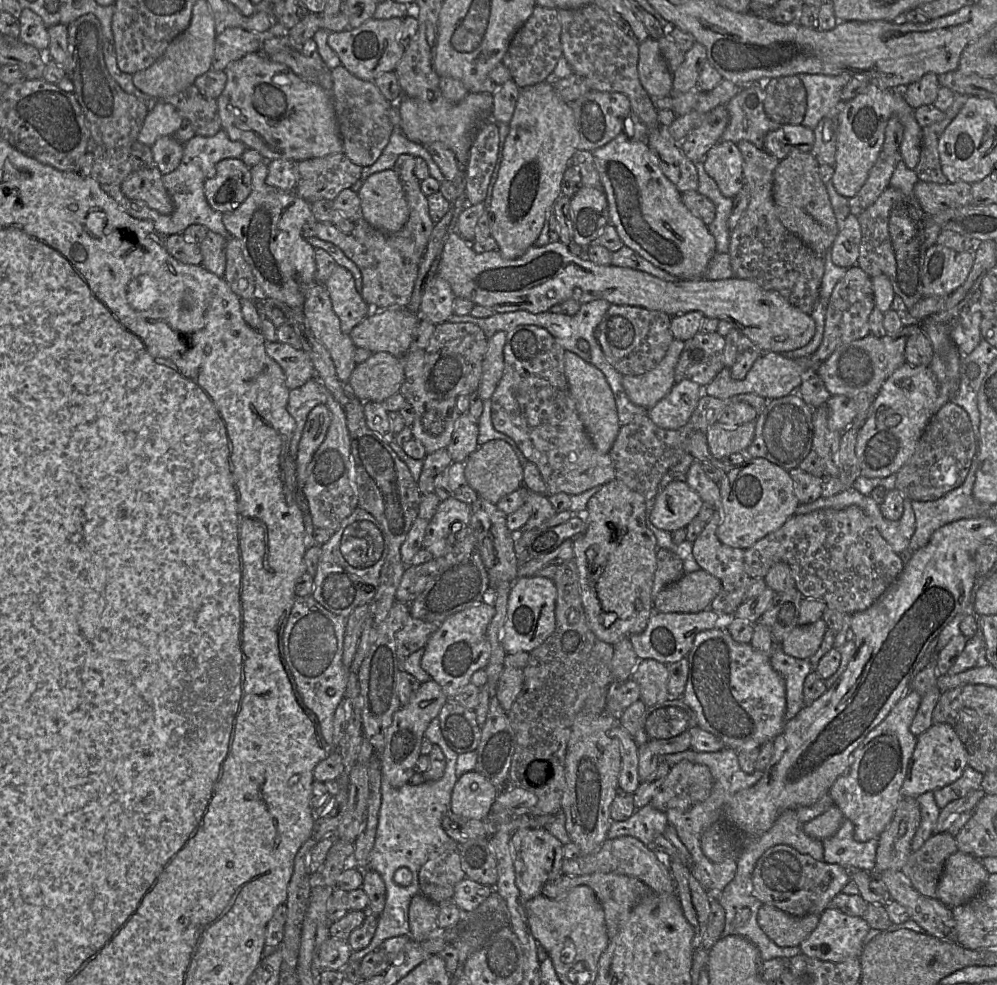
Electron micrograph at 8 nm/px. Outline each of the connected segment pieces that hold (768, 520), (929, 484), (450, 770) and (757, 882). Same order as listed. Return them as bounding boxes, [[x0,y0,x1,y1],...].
[[686,431,800,549],[895,402,977,501],[351,718,458,962],[752,844,849,916]]

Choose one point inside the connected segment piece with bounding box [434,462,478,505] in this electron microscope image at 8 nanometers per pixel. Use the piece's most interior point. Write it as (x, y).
(453, 484)

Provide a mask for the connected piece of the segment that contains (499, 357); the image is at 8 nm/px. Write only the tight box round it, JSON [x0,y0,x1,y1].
[477,331,506,401]

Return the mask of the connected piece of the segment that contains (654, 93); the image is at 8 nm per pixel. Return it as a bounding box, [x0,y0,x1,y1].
[638,38,672,98]

